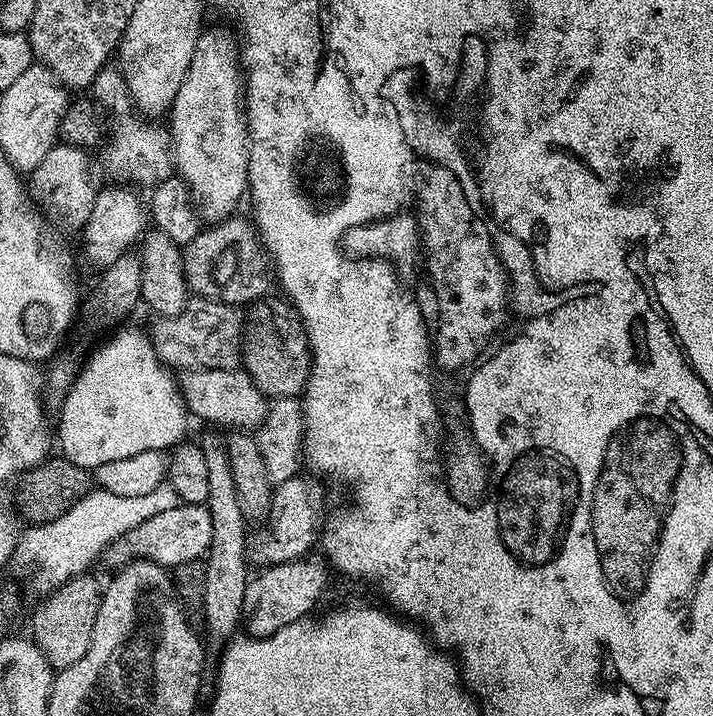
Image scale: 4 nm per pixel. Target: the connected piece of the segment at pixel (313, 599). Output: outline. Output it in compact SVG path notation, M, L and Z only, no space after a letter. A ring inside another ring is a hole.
M301 558L287 560L281 564L269 564L249 579L245 588L242 624L250 636L269 636L290 622L298 622L309 615L308 612L324 596L328 588L330 568L323 559Z

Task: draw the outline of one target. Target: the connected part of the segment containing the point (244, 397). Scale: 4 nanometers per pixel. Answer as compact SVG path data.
M185 368L179 373L178 383L184 406L193 417L209 420L212 424L226 424L232 430L255 430L268 413L269 397L254 386L248 373L235 368Z

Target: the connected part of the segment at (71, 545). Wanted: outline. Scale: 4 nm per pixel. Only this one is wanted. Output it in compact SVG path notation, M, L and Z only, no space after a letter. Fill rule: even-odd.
M167 482L150 490L150 494L141 494L139 498L122 498L119 494L103 490L88 491L60 517L29 527L29 532L27 529L20 537L18 560L20 558L22 563L32 564L36 571L32 576L32 584L40 594L47 594L59 584L65 584L71 576L87 573L92 562L99 561L108 545L122 534L146 522L146 518L154 518L154 514L162 514L162 510L170 510L179 503L179 494Z

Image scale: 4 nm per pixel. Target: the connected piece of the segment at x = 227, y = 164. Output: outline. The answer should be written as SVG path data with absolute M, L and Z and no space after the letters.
M205 27L197 40L197 48L170 109L172 124L172 158L175 175L192 193L192 203L204 222L227 220L237 211L240 199L248 192L248 118L246 115L246 80L242 75L242 48L235 31Z

